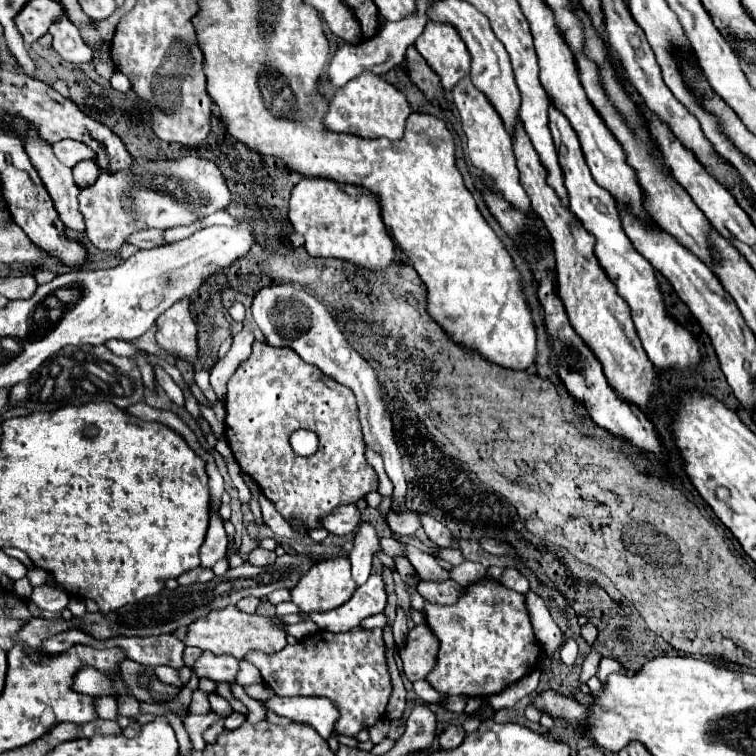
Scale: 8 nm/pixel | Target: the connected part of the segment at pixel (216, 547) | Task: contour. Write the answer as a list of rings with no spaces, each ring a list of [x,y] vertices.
[[[211,509],[211,523],[205,537],[205,543],[201,545],[201,567],[213,569],[213,565],[223,559],[227,553],[227,535],[223,529],[223,523],[219,515]]]

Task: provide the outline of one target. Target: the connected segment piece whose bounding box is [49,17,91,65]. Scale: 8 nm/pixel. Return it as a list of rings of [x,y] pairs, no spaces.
[[[65,17],[59,23],[55,23],[49,33],[53,35],[53,49],[69,63],[89,63],[91,61],[91,49],[83,43],[79,29]]]

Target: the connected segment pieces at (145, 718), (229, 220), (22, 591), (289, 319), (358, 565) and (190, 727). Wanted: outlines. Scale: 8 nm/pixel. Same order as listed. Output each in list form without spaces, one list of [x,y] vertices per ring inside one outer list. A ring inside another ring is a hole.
[[[124,695],[117,697],[118,715],[127,715],[127,717],[135,717],[139,723],[149,723],[155,719],[155,715],[141,715],[139,713],[138,700],[133,696]]]
[[[219,210],[209,216],[206,216],[202,221],[205,221],[205,226],[226,225],[233,227],[233,225],[237,223],[236,220],[224,210]]]
[[[23,577],[23,579],[17,579],[15,583],[13,583],[13,591],[21,597],[21,599],[29,599],[29,595],[31,595],[31,591],[33,591],[33,587],[31,587],[31,583],[29,583],[29,579],[27,577]]]
[[[289,283],[285,285],[271,285],[263,287],[255,293],[251,303],[251,313],[261,329],[265,341],[273,347],[291,347],[297,355],[301,355],[303,361],[317,365],[323,373],[339,381],[341,385],[353,389],[357,397],[357,405],[361,411],[361,427],[363,427],[363,441],[369,449],[377,451],[385,461],[385,471],[389,479],[395,485],[393,491],[393,509],[397,509],[397,503],[405,501],[407,483],[401,471],[401,455],[397,449],[397,443],[393,439],[393,425],[391,415],[381,391],[381,385],[375,377],[373,367],[347,343],[341,329],[337,327],[331,313],[325,309],[323,303],[319,303],[311,293],[297,289]]]
[[[361,523],[359,531],[355,535],[355,547],[349,555],[353,581],[357,585],[363,585],[367,581],[367,577],[371,575],[371,559],[373,559],[375,551],[379,551],[377,533],[369,523]]]
[[[209,713],[209,715],[187,715],[183,719],[183,727],[191,739],[191,745],[193,749],[203,749],[205,747],[205,741],[203,741],[203,731],[213,725],[215,721],[219,721],[221,717],[217,713]]]

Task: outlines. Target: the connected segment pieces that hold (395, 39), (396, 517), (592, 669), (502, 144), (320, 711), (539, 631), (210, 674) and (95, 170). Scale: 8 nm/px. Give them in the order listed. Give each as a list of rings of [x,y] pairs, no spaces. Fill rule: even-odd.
[[[417,1],[415,15],[409,15],[409,17],[395,21],[395,23],[385,23],[381,27],[381,31],[377,33],[377,37],[373,37],[373,39],[365,39],[357,45],[345,43],[343,47],[339,47],[339,51],[335,53],[335,57],[331,61],[331,67],[329,67],[331,83],[335,87],[343,87],[347,81],[355,79],[357,75],[361,75],[365,71],[369,71],[373,75],[385,75],[391,67],[395,67],[403,61],[407,47],[415,43],[415,39],[423,33],[425,25],[427,25],[427,1]]]
[[[389,509],[387,513],[387,527],[393,535],[413,535],[419,527],[421,527],[421,521],[417,515],[413,513],[393,513],[393,509]]]
[[[589,653],[589,657],[587,657],[587,659],[585,659],[585,663],[583,663],[581,677],[579,677],[579,681],[581,681],[581,683],[587,683],[587,681],[597,673],[599,659],[601,659],[601,655],[597,655],[597,653]]]
[[[471,79],[459,81],[451,95],[453,95],[453,101],[459,109],[463,131],[467,135],[469,161],[477,169],[485,171],[485,175],[491,179],[493,187],[505,197],[505,201],[509,201],[515,209],[521,209],[521,213],[529,215],[529,197],[519,183],[519,169],[517,169],[517,161],[515,161],[515,153],[513,153],[513,143],[503,127],[501,117],[497,115],[493,105],[487,101],[487,97],[473,87]]]
[[[271,697],[265,705],[291,721],[313,725],[325,739],[335,731],[339,717],[337,705],[327,697]]]
[[[531,591],[531,593],[527,593],[527,609],[529,609],[529,615],[531,615],[535,637],[545,647],[545,653],[551,655],[551,653],[559,651],[561,645],[565,643],[565,635],[555,625],[555,621],[551,619],[551,613],[549,613],[545,601]]]
[[[203,651],[203,655],[197,659],[193,669],[199,677],[207,677],[213,681],[227,681],[233,683],[239,673],[241,661],[229,655],[213,655],[209,651]]]
[[[81,161],[81,163],[77,163],[77,165],[73,167],[75,183],[77,183],[77,187],[81,187],[81,189],[93,185],[99,173],[101,173],[101,169],[95,165],[95,161]]]

